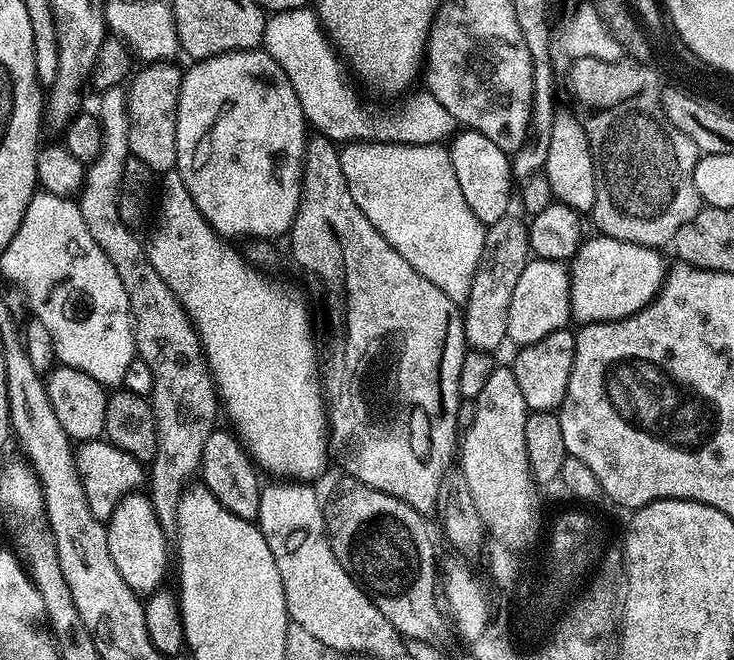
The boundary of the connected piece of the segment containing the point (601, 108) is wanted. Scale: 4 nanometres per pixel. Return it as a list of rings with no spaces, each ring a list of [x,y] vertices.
[[[578,58],[567,66],[568,92],[576,103],[574,115],[588,139],[596,171],[598,194],[590,213],[591,219],[600,220],[595,231],[601,236],[657,250],[663,249],[663,244],[664,247],[671,245],[674,234],[700,212],[702,201],[694,186],[698,149],[682,130],[672,125],[670,118],[666,118],[664,104],[660,101],[662,83],[657,75],[652,76],[652,66],[631,58],[614,61]]]

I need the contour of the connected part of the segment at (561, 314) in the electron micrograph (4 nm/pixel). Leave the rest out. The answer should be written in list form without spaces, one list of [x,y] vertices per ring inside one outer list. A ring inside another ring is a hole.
[[[529,259],[510,298],[508,340],[516,343],[516,346],[533,344],[559,328],[568,328],[568,320],[572,319],[572,277],[569,265],[558,260]]]

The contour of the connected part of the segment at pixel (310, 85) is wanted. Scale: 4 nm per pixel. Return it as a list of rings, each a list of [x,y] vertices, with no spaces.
[[[305,6],[302,8],[295,8],[289,12],[273,12],[264,21],[264,42],[262,45],[263,51],[270,54],[270,58],[274,58],[274,62],[278,62],[278,66],[282,66],[282,70],[286,74],[286,78],[290,78],[290,86],[294,86],[294,94],[298,94],[298,102],[304,111],[304,119],[309,125],[316,127],[315,131],[319,135],[324,136],[325,139],[333,142],[371,142],[373,144],[440,144],[447,141],[449,137],[457,131],[458,125],[456,119],[450,114],[450,110],[446,110],[446,106],[442,106],[442,102],[438,102],[438,98],[434,98],[434,94],[430,94],[426,90],[420,92],[409,91],[404,101],[393,110],[389,116],[372,116],[372,112],[366,105],[360,101],[360,96],[356,93],[356,88],[352,85],[352,80],[348,77],[348,72],[344,69],[346,67],[345,61],[342,59],[341,53],[334,47],[328,32],[325,31],[324,25],[321,23],[319,16],[311,7]]]

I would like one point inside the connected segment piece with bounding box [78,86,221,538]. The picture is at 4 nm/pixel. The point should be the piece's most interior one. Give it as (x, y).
(184, 401)

